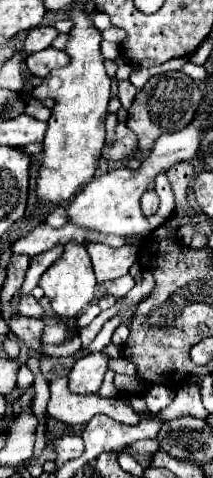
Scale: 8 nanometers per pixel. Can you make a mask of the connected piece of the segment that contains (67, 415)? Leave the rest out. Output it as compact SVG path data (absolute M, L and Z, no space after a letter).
M67 378L51 382L51 400L47 404L47 419L55 418L65 424L87 424L95 414L105 414L121 424L139 424L139 414L123 406L115 398L101 398L97 393L75 394L67 388Z

